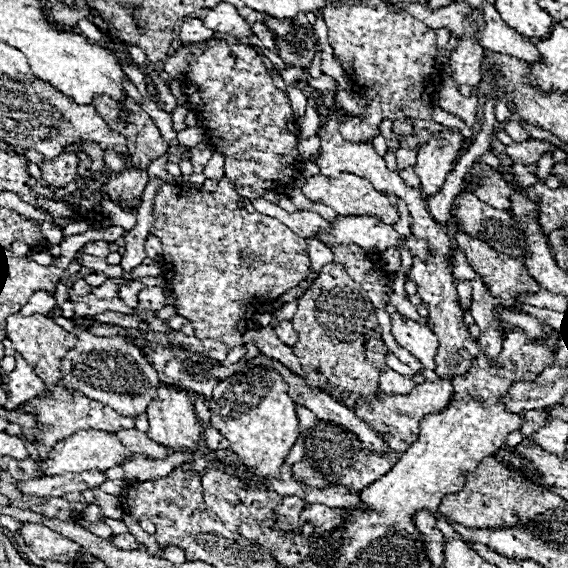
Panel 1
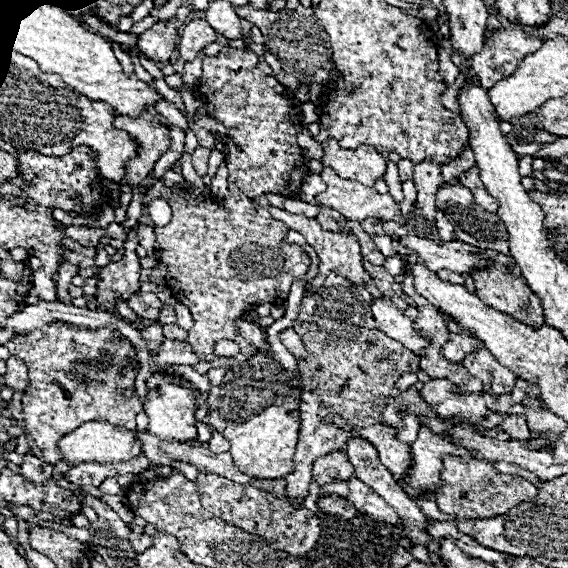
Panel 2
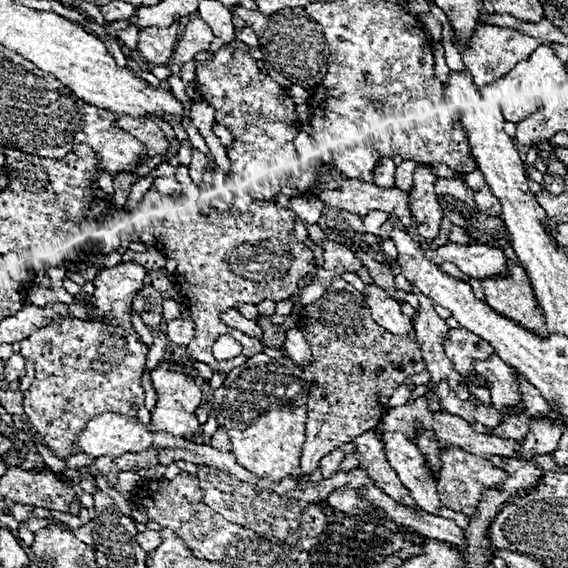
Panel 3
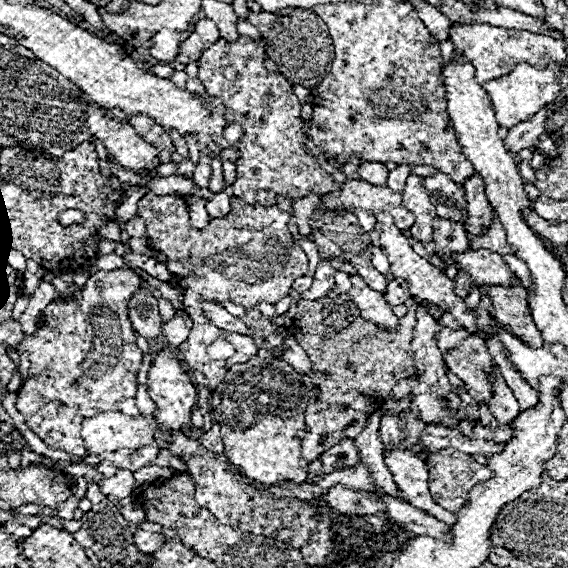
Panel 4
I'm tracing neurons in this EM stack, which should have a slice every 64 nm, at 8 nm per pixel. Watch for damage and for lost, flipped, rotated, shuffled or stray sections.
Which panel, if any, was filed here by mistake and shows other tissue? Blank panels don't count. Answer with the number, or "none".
none

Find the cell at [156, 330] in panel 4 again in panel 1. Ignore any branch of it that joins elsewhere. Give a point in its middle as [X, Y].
[153, 297]

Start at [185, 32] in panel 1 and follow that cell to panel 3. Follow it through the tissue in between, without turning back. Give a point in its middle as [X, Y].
[197, 37]

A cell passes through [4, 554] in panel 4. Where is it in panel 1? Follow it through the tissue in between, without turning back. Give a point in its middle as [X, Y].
[22, 567]

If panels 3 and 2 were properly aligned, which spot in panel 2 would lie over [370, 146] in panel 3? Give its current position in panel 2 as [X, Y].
[366, 149]

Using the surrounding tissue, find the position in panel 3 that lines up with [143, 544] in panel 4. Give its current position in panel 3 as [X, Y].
[148, 543]

